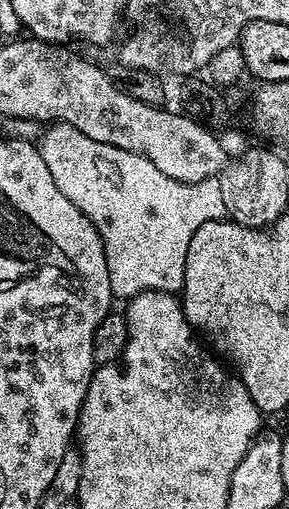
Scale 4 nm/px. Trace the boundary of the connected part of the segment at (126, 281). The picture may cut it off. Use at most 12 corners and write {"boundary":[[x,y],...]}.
{"boundary":[[47,126],[56,189],[92,221],[111,296],[181,292],[219,180]]}

